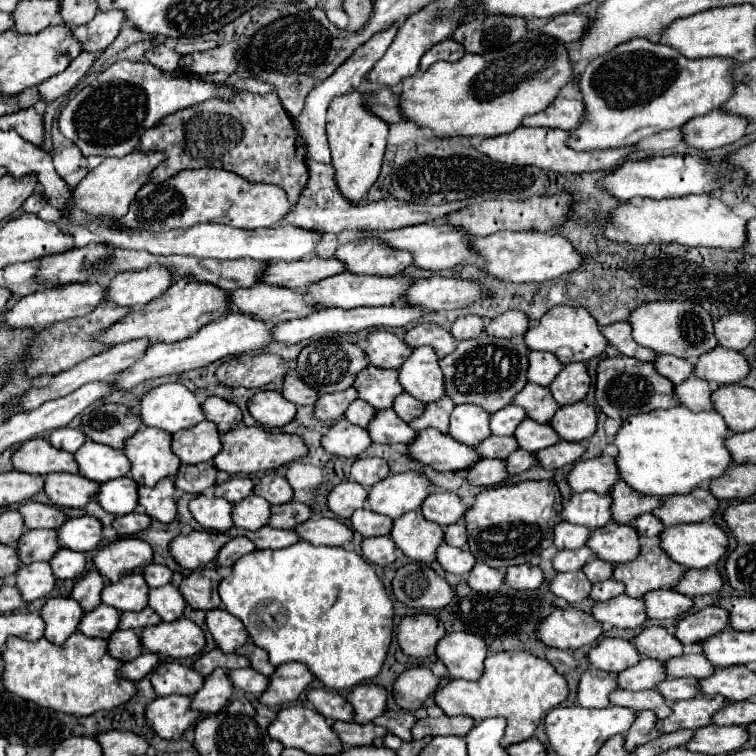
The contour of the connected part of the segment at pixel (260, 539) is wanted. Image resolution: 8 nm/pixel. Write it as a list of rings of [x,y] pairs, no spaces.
[[[262,526],[254,532],[242,532],[248,540],[256,544],[258,550],[280,550],[298,542],[298,534],[294,530],[276,530],[270,526]]]

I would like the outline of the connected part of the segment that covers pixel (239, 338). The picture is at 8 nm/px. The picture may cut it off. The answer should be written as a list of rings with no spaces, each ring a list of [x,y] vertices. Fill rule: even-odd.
[[[230,312],[230,314],[222,316],[218,322],[206,324],[202,330],[198,330],[194,336],[190,336],[190,338],[186,338],[182,342],[148,346],[146,356],[142,360],[138,360],[132,368],[120,372],[118,380],[122,380],[122,390],[130,390],[136,384],[140,384],[142,380],[158,378],[158,376],[164,376],[164,374],[180,374],[180,372],[186,372],[186,370],[204,368],[204,366],[208,366],[208,364],[212,364],[212,362],[216,362],[220,358],[248,354],[252,350],[266,348],[272,342],[274,342],[272,324],[268,324],[268,322],[260,320],[260,318],[254,318],[252,314]]]

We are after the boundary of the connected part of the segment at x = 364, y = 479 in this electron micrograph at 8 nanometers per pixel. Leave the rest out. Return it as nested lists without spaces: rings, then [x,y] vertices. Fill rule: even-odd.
[[[364,458],[364,460],[356,460],[352,464],[350,476],[354,482],[362,484],[362,486],[374,486],[376,482],[384,480],[388,476],[388,464],[382,458]]]

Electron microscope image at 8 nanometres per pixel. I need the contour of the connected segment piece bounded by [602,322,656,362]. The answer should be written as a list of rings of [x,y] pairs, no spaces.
[[[614,322],[604,326],[602,336],[606,336],[608,344],[612,344],[622,356],[632,356],[640,362],[652,362],[656,356],[656,352],[650,352],[650,348],[642,348],[634,342],[628,322]]]

